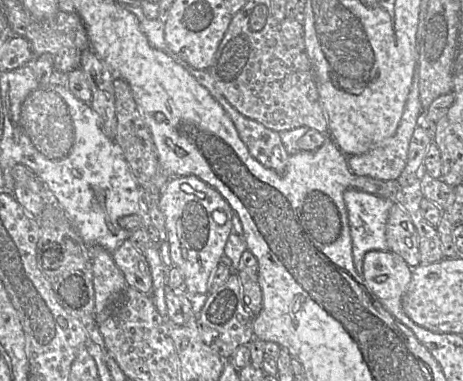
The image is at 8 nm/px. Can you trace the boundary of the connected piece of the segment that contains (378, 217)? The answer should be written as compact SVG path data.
M348 189L344 192L354 265L362 277L363 259L368 251L389 251L386 225L394 202L376 195Z

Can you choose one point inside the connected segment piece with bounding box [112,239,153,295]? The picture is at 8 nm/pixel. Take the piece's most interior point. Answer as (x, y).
(133, 264)

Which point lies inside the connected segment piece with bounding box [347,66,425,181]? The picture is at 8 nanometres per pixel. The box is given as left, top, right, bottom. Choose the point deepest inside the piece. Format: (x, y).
(386, 161)

